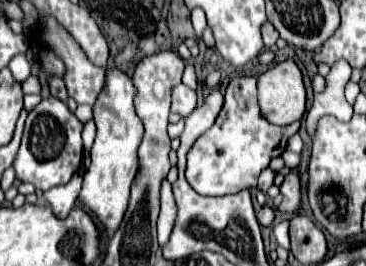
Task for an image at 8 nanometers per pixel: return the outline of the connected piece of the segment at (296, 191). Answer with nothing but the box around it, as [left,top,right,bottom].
[278,175,302,215]

